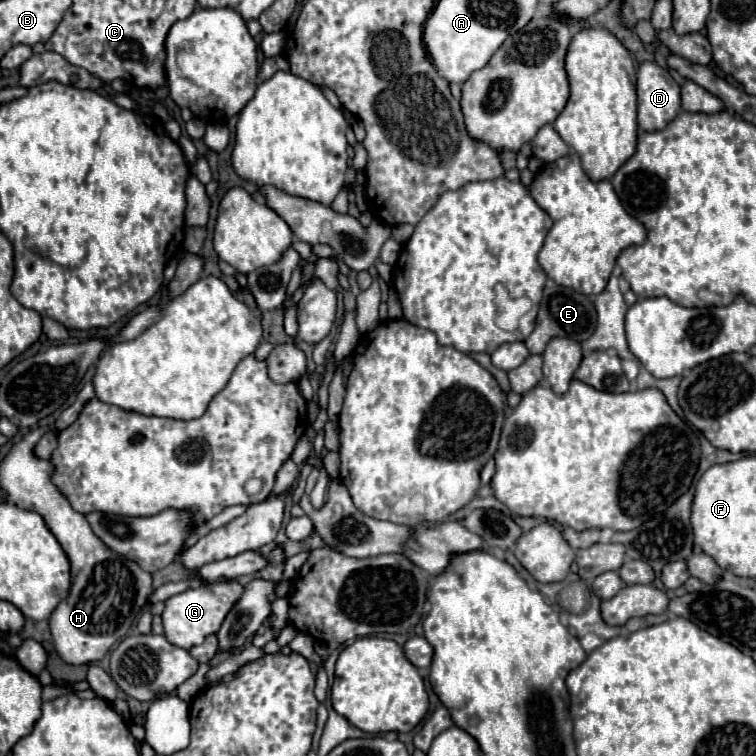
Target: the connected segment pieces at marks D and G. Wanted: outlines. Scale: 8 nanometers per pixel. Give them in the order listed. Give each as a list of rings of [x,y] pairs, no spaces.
[[[643,62],[637,70],[639,128],[663,130],[681,110],[681,88],[669,72],[655,62]]]
[[[221,580],[221,582],[211,582],[211,584],[205,584],[201,588],[193,588],[193,590],[187,590],[187,592],[181,592],[177,596],[167,598],[165,610],[161,614],[165,638],[183,650],[189,650],[197,644],[203,644],[203,640],[207,636],[219,632],[227,612],[241,598],[241,594],[243,594],[243,584],[233,582],[233,580]]]

